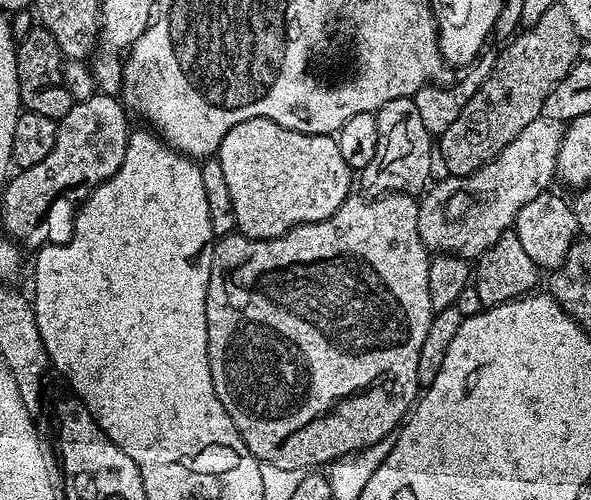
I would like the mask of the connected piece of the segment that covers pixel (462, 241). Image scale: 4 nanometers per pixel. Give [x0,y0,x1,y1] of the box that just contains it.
[419,118,565,259]

